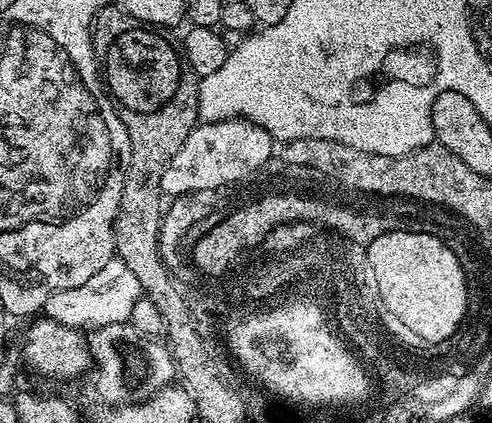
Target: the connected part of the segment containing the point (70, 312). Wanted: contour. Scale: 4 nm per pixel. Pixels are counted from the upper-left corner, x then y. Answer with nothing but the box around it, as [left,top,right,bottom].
[45,260,143,328]

